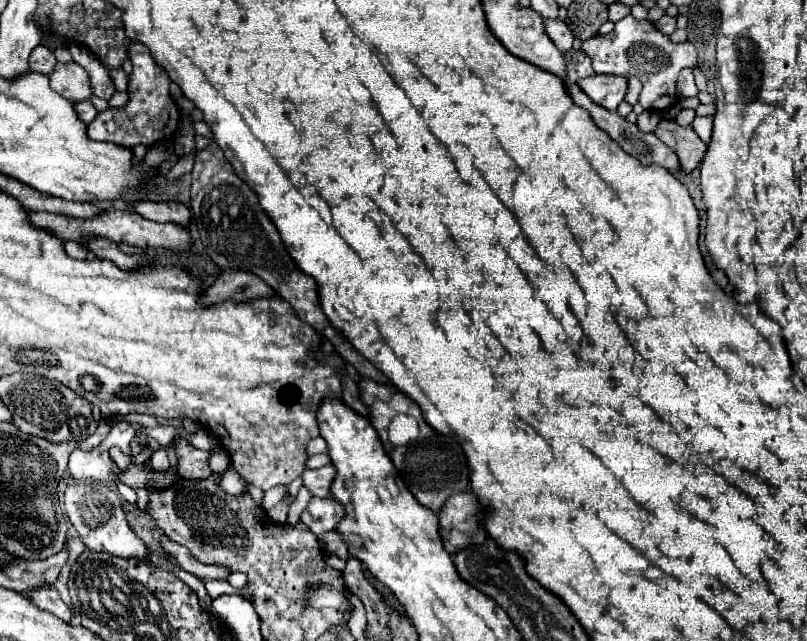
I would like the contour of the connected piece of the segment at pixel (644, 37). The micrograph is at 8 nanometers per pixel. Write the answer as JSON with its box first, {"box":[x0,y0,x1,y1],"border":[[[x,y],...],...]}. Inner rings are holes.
{"box":[582,16,696,112],"border":[[[632,16],[616,22],[614,30],[606,36],[594,36],[582,42],[582,50],[590,56],[592,68],[596,74],[618,74],[618,76],[636,76],[642,82],[640,104],[644,110],[660,112],[672,106],[676,98],[676,80],[682,68],[696,66],[696,48],[690,42],[672,44],[668,36],[658,32],[650,22],[636,20]]]}

